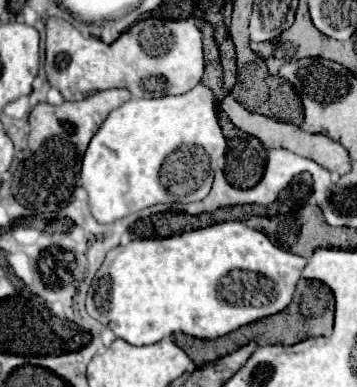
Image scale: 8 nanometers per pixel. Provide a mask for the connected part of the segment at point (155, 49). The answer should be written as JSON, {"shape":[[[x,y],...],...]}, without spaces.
{"shape":[[[49,18],[45,54],[47,80],[65,100],[81,100],[107,88],[127,88],[135,98],[185,94],[201,82],[205,68],[203,36],[193,18],[139,20],[113,44],[105,44],[95,36],[83,36],[63,18]]]}

